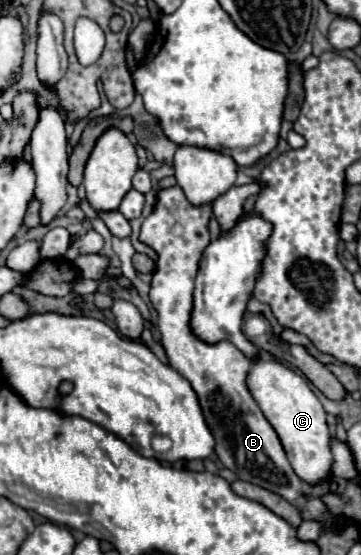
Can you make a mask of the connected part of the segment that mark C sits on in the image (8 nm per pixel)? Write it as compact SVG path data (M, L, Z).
M258 359L252 363L248 375L248 389L252 391L256 403L260 405L274 431L278 433L278 439L288 455L294 473L308 485L320 485L330 479L334 467L330 451L332 435L326 423L326 411L320 405L318 397L312 393L306 379L276 361Z

